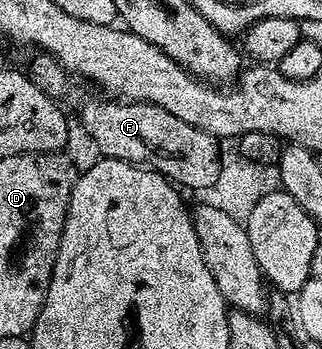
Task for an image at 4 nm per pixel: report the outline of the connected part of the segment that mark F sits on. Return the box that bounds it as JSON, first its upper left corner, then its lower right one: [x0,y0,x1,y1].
[81,97,221,193]

